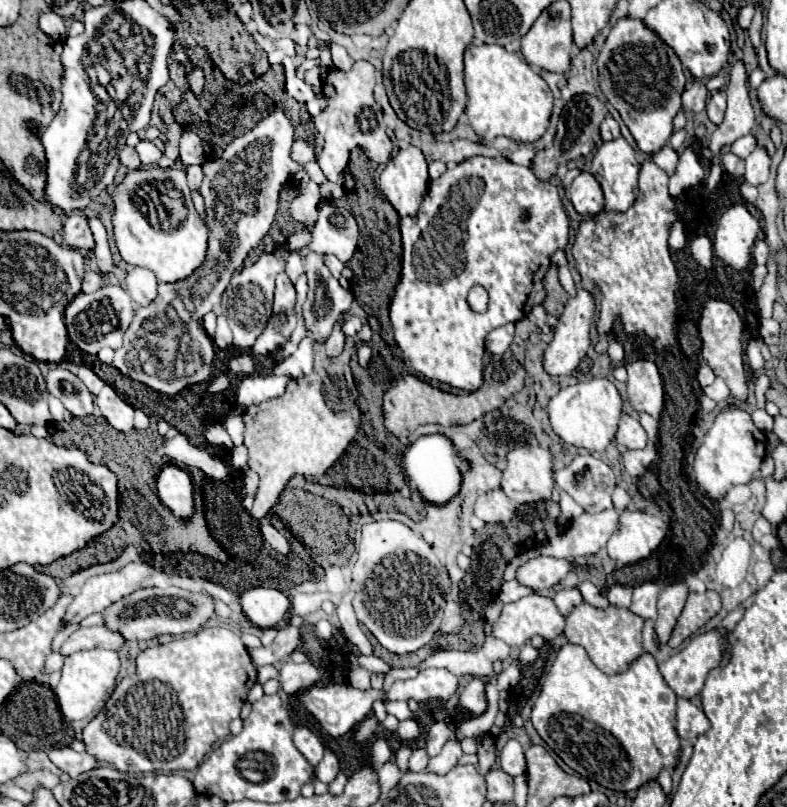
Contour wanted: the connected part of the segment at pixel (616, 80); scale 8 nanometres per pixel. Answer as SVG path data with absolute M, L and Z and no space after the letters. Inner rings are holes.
M623 18L607 36L597 58L597 66L599 86L621 114L639 150L645 154L657 154L673 134L673 118L681 110L681 92L685 88L683 66L675 52L641 20ZM625 32L631 32L631 44Z

